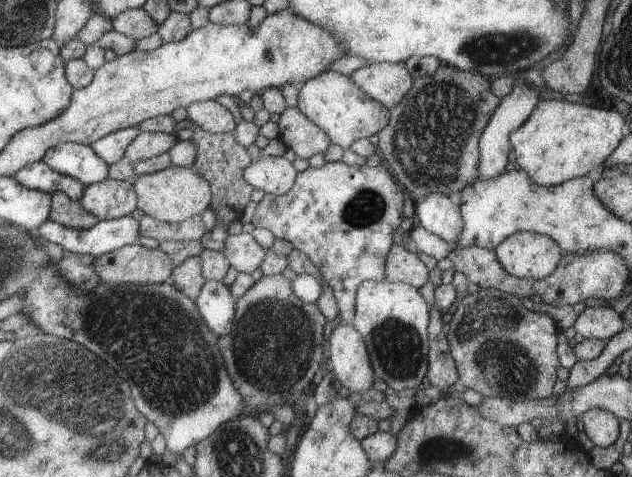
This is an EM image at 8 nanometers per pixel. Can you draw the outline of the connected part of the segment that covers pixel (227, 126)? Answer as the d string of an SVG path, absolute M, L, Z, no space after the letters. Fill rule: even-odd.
M215 100L190 103L186 107L186 113L194 127L214 134L233 133L236 128L231 113Z

